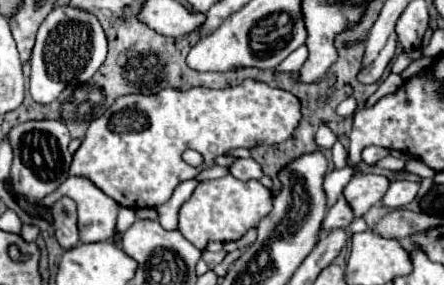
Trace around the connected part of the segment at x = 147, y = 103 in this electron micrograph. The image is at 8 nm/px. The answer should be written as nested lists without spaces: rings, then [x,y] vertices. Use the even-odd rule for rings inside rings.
[[[246,79],[240,85],[224,89],[190,87],[188,91],[164,89],[154,95],[124,95],[116,99],[102,117],[90,123],[80,149],[74,153],[70,175],[88,177],[96,187],[100,187],[106,195],[124,207],[158,207],[172,197],[174,189],[182,181],[192,179],[200,171],[216,165],[216,157],[226,155],[238,147],[284,143],[292,137],[292,131],[296,131],[296,123],[300,123],[300,119],[302,111],[300,99],[296,99],[296,95],[278,87],[268,87],[266,83],[254,79]],[[186,149],[200,151],[204,155],[204,165],[190,167],[184,163],[182,153]]]

